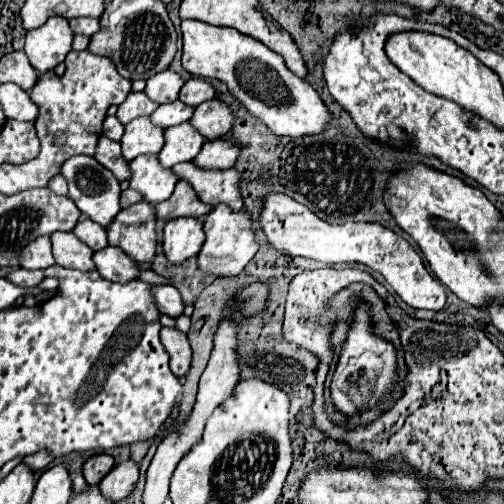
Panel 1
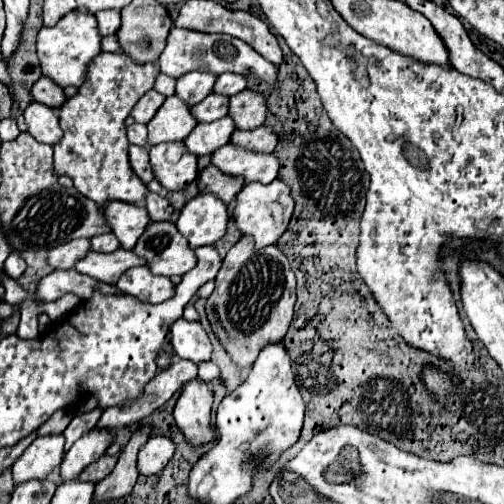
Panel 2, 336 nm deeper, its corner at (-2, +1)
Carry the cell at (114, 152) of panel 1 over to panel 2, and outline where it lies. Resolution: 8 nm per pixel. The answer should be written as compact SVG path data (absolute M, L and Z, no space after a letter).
M131 145L129 147L129 161L131 161L131 167L133 171L139 175L139 179L149 185L149 181L155 177L153 171L151 171L151 165L149 165L149 151L145 147L139 147L139 145Z

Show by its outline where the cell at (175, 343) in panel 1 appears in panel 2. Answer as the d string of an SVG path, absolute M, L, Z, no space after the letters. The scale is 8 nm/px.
M193 379L183 385L173 417L187 443L193 447L215 441L215 431L211 429L211 405L213 393L209 391L207 383Z

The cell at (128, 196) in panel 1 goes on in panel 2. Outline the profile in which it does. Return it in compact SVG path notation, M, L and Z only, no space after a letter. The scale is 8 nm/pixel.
M157 193L147 195L147 211L153 221L171 221L171 215L173 215L171 203Z

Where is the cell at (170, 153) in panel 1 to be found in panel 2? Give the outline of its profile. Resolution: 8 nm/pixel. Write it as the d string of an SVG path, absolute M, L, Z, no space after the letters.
M223 117L211 123L199 123L185 139L185 145L193 155L211 155L219 147L229 143L233 131L235 123L231 117Z

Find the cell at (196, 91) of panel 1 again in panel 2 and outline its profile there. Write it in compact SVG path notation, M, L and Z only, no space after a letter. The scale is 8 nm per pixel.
M223 73L217 77L217 83L215 83L215 93L219 95L237 95L241 93L243 89L247 87L247 77L245 75L237 75L237 73Z

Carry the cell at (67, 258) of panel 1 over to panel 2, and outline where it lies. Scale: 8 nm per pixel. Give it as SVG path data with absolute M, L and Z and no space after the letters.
M117 249L113 253L89 251L87 257L75 265L75 269L79 273L85 273L103 283L117 283L119 277L123 275L123 271L127 271L131 267L139 267L139 265L147 265L147 261L139 255L135 255L133 251Z

